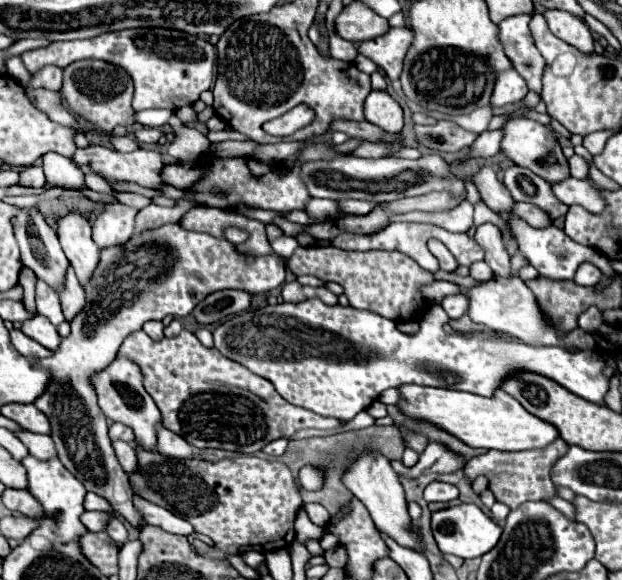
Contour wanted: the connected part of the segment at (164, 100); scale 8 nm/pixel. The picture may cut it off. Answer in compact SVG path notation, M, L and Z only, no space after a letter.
M137 28L125 32L105 32L89 40L53 42L47 48L21 54L21 58L29 72L37 72L37 68L47 64L67 68L69 64L83 58L97 58L123 66L135 82L133 110L139 112L147 108L177 110L181 106L193 106L199 100L199 94L209 90L213 84L213 64L217 52L207 40L185 36L185 32L173 32L165 28Z

